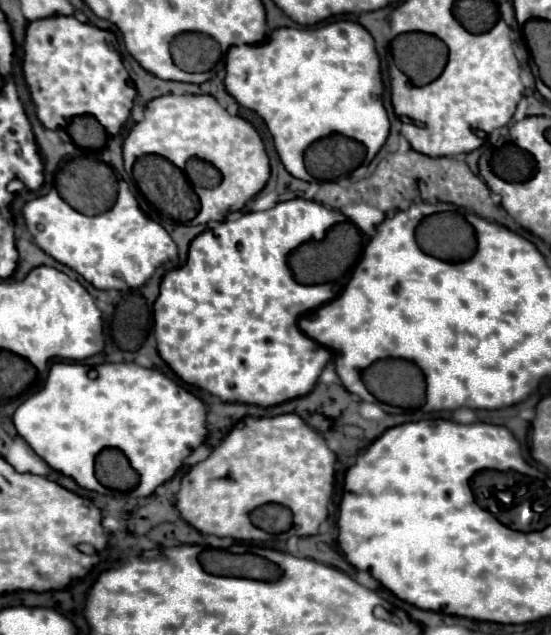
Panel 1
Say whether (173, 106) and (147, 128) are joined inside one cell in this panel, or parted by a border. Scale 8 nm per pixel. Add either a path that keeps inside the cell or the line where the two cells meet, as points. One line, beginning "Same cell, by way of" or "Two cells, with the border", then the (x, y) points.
Same cell, by way of (158, 115)

